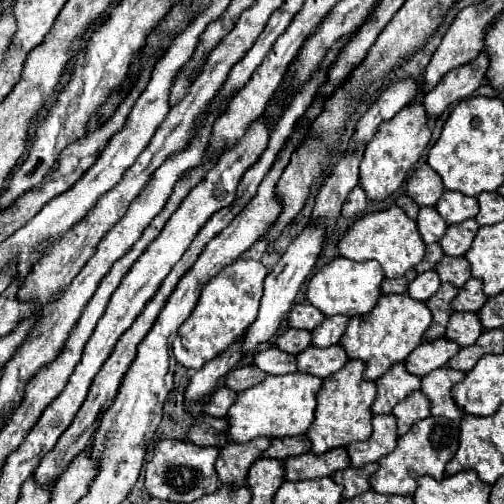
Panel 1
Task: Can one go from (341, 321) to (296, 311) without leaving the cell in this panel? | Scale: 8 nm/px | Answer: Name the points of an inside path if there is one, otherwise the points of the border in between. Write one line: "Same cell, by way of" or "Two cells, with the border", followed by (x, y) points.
Two cells, with the border (311, 331), (314, 330), (317, 326), (319, 326), (319, 324), (323, 322), (325, 317)

